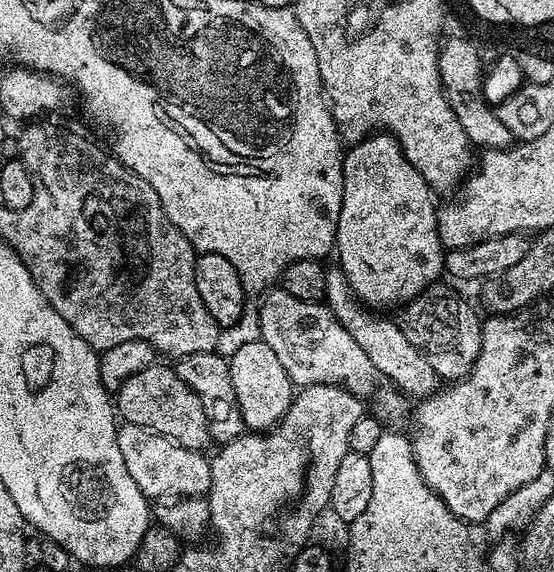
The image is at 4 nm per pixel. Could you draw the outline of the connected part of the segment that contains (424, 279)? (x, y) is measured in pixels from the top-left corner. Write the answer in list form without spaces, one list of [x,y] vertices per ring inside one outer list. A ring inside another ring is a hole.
[[[374,133],[352,144],[341,160],[343,201],[339,209],[339,225],[335,256],[353,294],[370,309],[400,308],[415,296],[434,286],[445,271],[446,248],[441,245],[437,228],[438,208],[433,207],[434,192],[429,183],[407,161],[399,141],[388,133]]]

